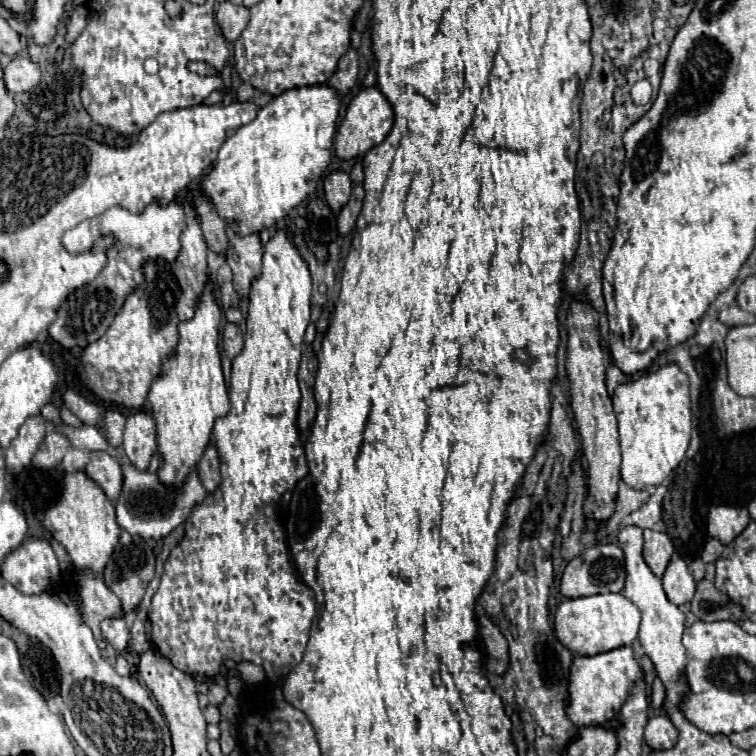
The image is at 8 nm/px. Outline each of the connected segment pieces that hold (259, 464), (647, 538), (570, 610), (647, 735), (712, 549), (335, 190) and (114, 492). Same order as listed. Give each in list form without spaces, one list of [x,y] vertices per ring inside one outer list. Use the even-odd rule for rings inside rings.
[[[276,230],[274,236],[264,244],[260,278],[252,280],[252,286],[250,286],[250,306],[248,306],[248,318],[246,318],[244,350],[240,352],[240,356],[236,356],[232,360],[232,378],[230,378],[230,392],[228,392],[230,394],[230,412],[226,416],[218,418],[214,424],[214,430],[212,430],[216,450],[220,456],[220,464],[222,464],[222,484],[218,486],[218,490],[214,494],[208,494],[206,500],[202,504],[198,504],[198,508],[194,508],[194,512],[190,514],[190,520],[186,520],[186,534],[184,534],[182,542],[170,552],[170,558],[164,564],[160,588],[152,598],[152,614],[150,614],[152,646],[158,648],[162,652],[162,656],[166,656],[176,668],[182,668],[184,672],[190,672],[190,674],[214,676],[220,670],[220,664],[224,658],[234,658],[234,660],[248,660],[256,666],[262,666],[266,670],[269,685],[274,686],[278,682],[278,678],[286,676],[302,660],[302,654],[304,654],[304,648],[308,642],[310,626],[312,626],[312,620],[316,616],[316,598],[314,598],[314,592],[306,584],[300,582],[300,578],[296,576],[296,572],[292,568],[286,540],[284,540],[284,532],[278,524],[274,504],[276,504],[276,494],[280,500],[280,494],[284,494],[288,488],[294,488],[294,484],[300,480],[300,476],[308,474],[304,446],[300,442],[298,428],[296,428],[296,416],[298,416],[298,404],[300,404],[298,366],[300,366],[300,358],[302,358],[304,332],[306,332],[306,326],[310,322],[310,298],[312,298],[312,278],[310,278],[308,262],[304,260],[304,256],[296,248],[296,244],[288,236],[288,232]]]
[[[644,530],[644,552],[646,554],[646,564],[650,566],[650,570],[662,578],[672,554],[674,554],[674,546],[672,540],[656,530]]]
[[[596,594],[586,598],[564,600],[554,616],[554,628],[560,642],[572,652],[580,656],[596,656],[600,652],[608,652],[626,644],[632,644],[638,636],[640,626],[640,610],[628,600],[624,594]]]
[[[656,714],[644,728],[644,740],[652,750],[668,750],[678,742],[678,730],[668,716]]]
[[[710,538],[710,540],[706,542],[706,546],[704,546],[702,560],[704,560],[704,562],[716,562],[718,556],[722,554],[722,550],[724,550],[724,546],[722,546],[716,538]]]
[[[332,172],[330,176],[324,178],[324,192],[326,192],[326,202],[334,212],[340,212],[340,208],[348,202],[350,192],[352,192],[352,182],[346,172]]]
[[[90,452],[90,462],[84,472],[104,490],[110,500],[118,498],[118,492],[122,490],[122,466],[112,454]]]

